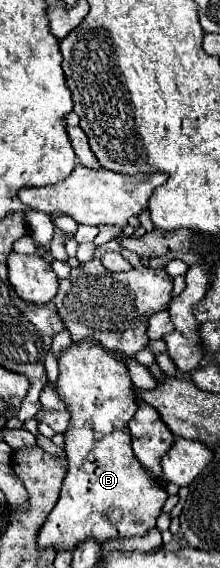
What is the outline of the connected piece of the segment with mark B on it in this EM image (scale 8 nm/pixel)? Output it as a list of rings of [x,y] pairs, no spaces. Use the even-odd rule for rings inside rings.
[[[71,344],[59,358],[57,392],[71,414],[65,432],[67,476],[59,502],[37,534],[37,548],[73,550],[77,542],[87,538],[103,544],[111,538],[147,534],[155,528],[169,494],[135,460],[131,450],[127,422],[133,418],[137,404],[129,370],[99,344]]]

